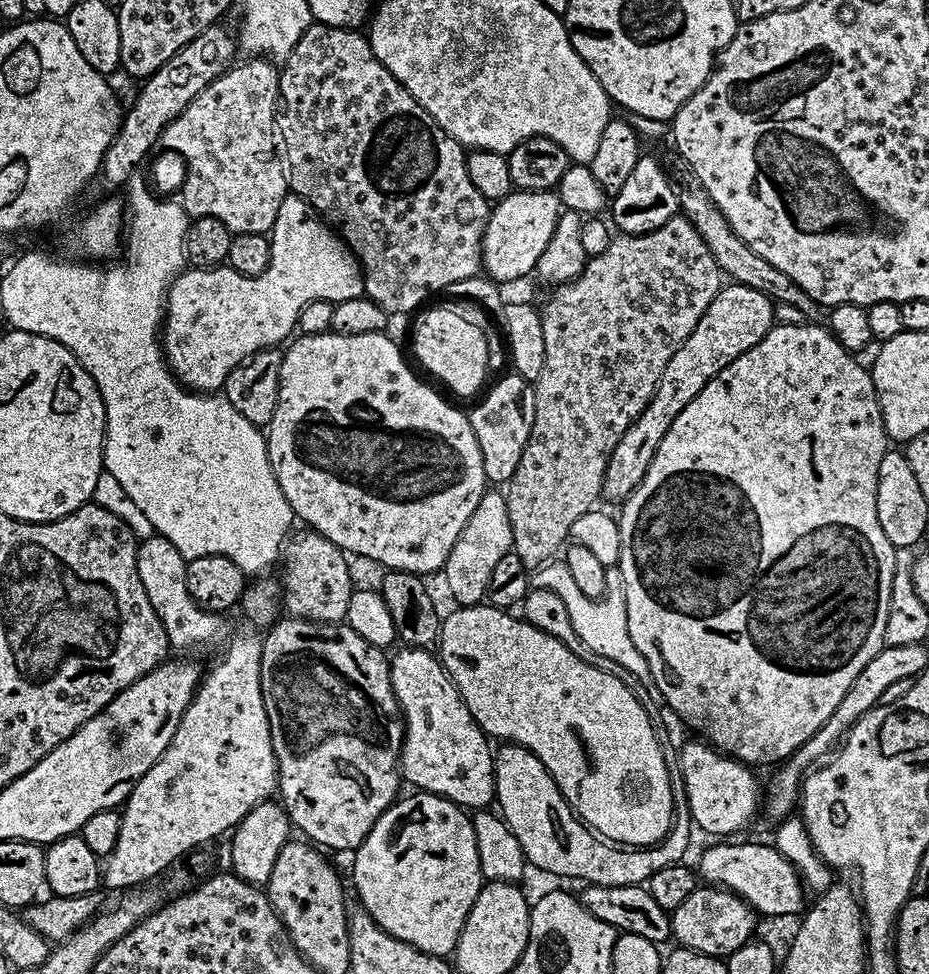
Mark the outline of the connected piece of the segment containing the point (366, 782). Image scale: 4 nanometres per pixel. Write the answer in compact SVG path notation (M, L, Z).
M280 618L265 632L268 633L263 633L260 646L260 685L266 706L266 718L270 722L270 742L274 746L279 803L283 804L286 814L292 819L293 829L301 837L311 841L313 845L319 846L329 853L355 853L356 849L362 846L366 834L370 834L374 822L378 822L382 813L390 805L396 803L398 799L396 791L399 790L400 784L402 785L400 750L404 747L404 718L394 694L389 657L386 655L385 649L370 646L370 642L366 642L366 638L362 638L362 634L354 634L354 630L346 622L316 624L313 620Z

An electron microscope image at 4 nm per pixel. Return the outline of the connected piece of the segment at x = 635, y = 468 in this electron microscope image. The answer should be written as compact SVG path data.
M735 282L725 283L721 287L714 302L706 306L706 314L698 318L698 326L690 334L690 338L686 338L686 342L682 342L682 346L674 350L674 358L666 362L666 370L662 370L662 378L658 378L656 392L650 398L646 410L642 410L630 430L622 434L622 442L614 446L604 475L602 496L605 501L627 500L630 493L644 480L646 470L674 418L678 418L678 414L682 414L682 410L690 406L690 402L702 391L706 382L710 382L710 378L730 366L730 362L734 362L738 354L746 354L750 346L758 346L758 342L762 342L762 338L774 326L775 320L774 302L764 292L750 290L750 286Z

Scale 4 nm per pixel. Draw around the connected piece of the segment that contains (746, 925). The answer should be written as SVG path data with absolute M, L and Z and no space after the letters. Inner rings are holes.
M698 886L670 913L672 921L671 939L681 948L693 948L707 956L726 958L734 950L753 939L756 928L757 913L740 896L727 892L725 888L715 886Z

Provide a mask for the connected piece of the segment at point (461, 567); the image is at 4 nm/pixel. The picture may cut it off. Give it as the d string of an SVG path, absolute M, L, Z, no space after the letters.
M500 490L485 491L478 502L478 510L470 514L470 522L466 522L462 534L458 534L458 542L454 542L454 550L450 550L442 569L444 584L456 599L455 603L460 606L481 603L487 594L487 584L494 566L511 551L512 531L510 514L506 510L506 495Z

